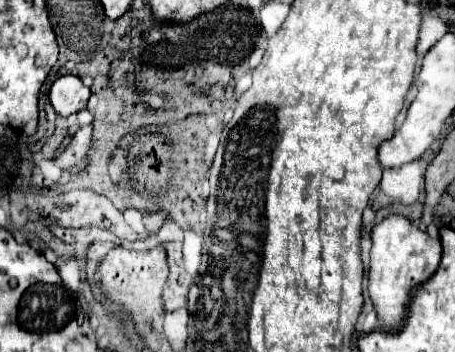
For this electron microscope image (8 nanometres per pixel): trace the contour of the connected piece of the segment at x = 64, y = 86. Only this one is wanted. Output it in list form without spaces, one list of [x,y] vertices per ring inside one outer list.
[[[76,75],[58,77],[50,89],[52,107],[62,117],[86,109],[88,99],[90,99],[90,89]]]

